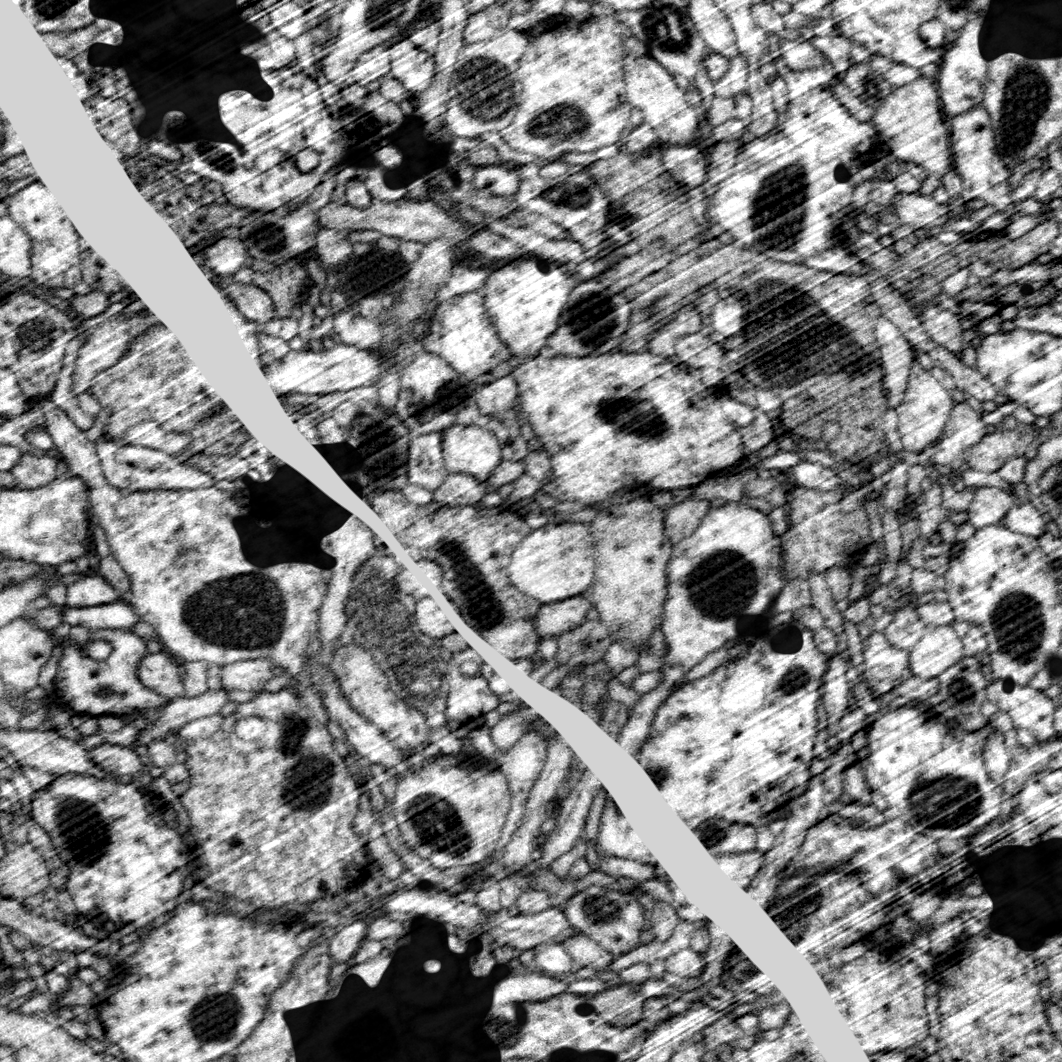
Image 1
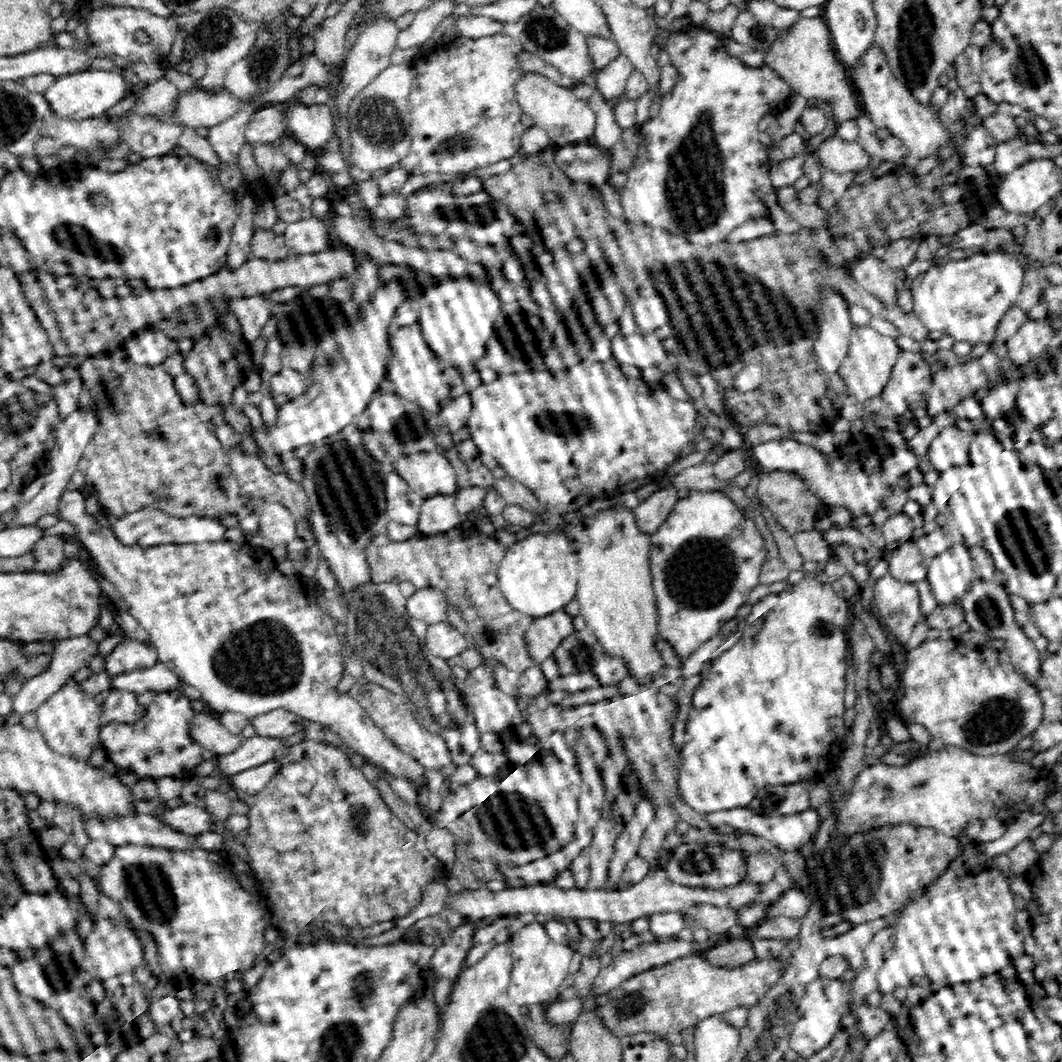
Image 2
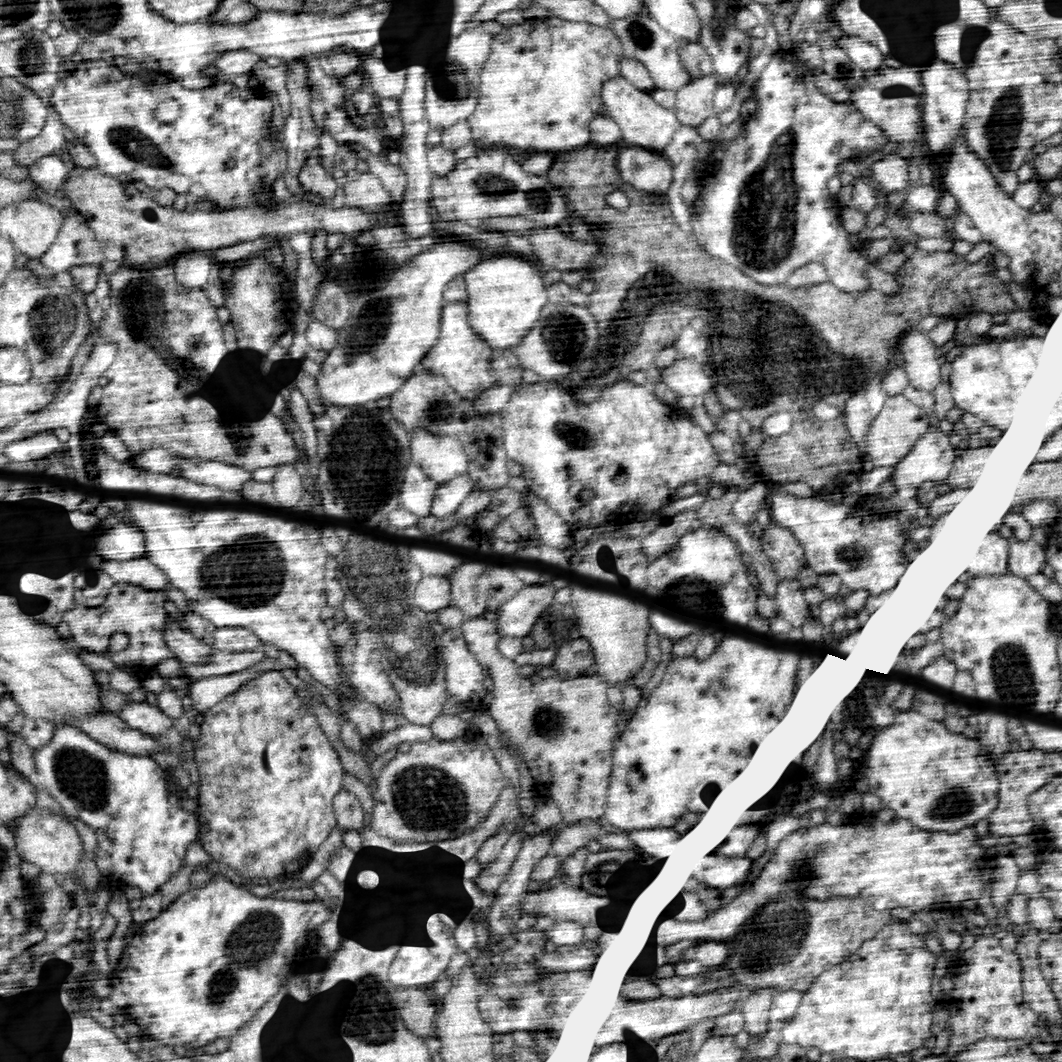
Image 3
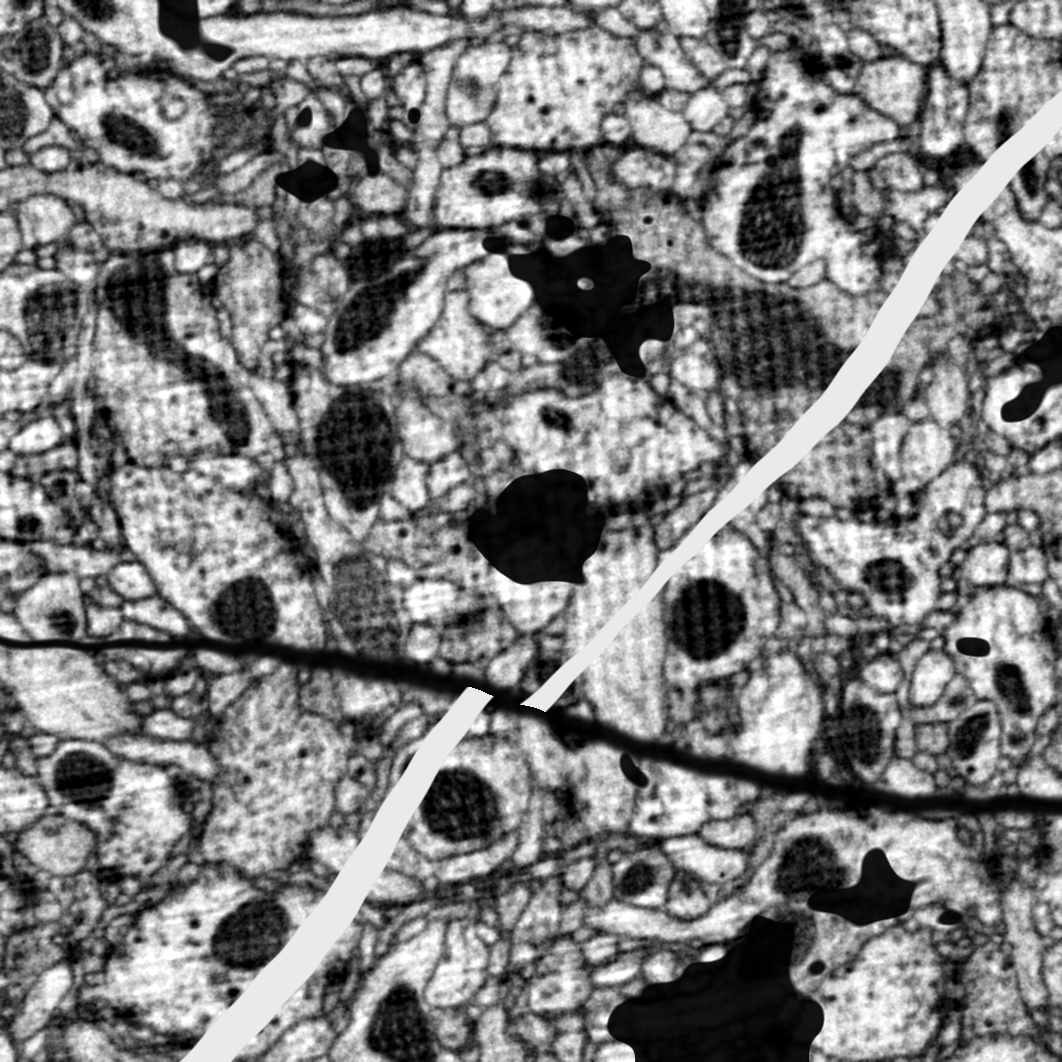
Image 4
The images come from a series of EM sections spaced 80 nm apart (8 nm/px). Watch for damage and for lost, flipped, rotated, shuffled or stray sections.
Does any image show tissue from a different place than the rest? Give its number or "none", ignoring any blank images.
none

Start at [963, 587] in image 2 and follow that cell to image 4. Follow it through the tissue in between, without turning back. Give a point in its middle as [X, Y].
[935, 670]

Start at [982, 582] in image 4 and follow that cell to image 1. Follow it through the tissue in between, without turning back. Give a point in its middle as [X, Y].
[989, 506]

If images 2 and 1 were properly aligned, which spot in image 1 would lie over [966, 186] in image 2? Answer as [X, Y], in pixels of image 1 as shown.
[1047, 267]

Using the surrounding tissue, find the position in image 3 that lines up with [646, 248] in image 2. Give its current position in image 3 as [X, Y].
[702, 272]

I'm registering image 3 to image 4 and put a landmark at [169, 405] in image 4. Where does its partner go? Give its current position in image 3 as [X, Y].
[173, 415]

